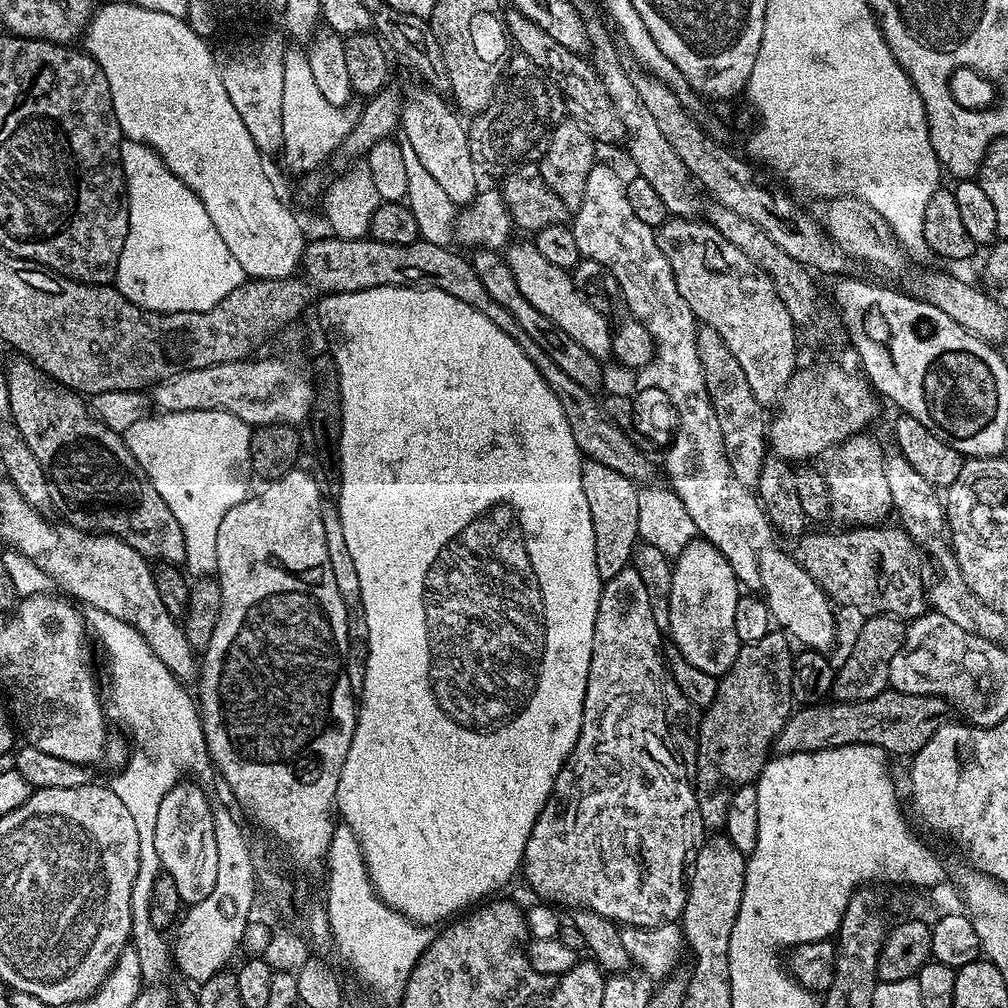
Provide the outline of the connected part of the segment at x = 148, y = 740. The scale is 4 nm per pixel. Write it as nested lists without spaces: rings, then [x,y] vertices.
[[[104,622],[100,628],[100,636],[104,639],[104,648],[108,651],[108,680],[112,685],[109,686],[109,696],[106,696],[106,712],[118,723],[128,723],[128,728],[132,731],[132,740],[136,745],[132,748],[132,753],[128,756],[128,761],[124,764],[124,772],[117,774],[110,780],[110,786],[118,798],[126,805],[126,810],[134,817],[134,826],[138,829],[140,838],[140,872],[134,880],[134,890],[132,891],[132,911],[135,913],[132,925],[132,935],[130,946],[138,954],[138,962],[142,966],[145,974],[151,973],[152,968],[160,972],[164,968],[164,963],[170,960],[170,940],[164,936],[165,933],[150,919],[149,904],[152,902],[152,882],[153,879],[161,875],[162,869],[158,850],[154,846],[154,830],[156,829],[156,819],[158,818],[158,806],[162,806],[162,798],[175,786],[181,783],[183,772],[193,772],[195,779],[205,782],[214,776],[214,765],[211,756],[208,755],[206,738],[204,737],[204,727],[200,720],[192,720],[192,712],[195,708],[156,708],[156,673],[158,671],[156,655],[150,651],[145,640],[137,638],[136,629],[121,626],[116,622]]]

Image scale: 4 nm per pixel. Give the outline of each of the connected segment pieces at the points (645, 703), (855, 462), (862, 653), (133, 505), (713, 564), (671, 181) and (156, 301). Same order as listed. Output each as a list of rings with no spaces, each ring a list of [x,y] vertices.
[[[634,566],[624,568],[609,580],[603,581],[598,602],[598,618],[594,622],[594,650],[590,658],[590,678],[586,682],[584,713],[578,742],[572,753],[568,755],[564,769],[556,776],[552,799],[534,822],[534,830],[526,842],[522,865],[523,875],[528,875],[529,886],[541,892],[544,895],[541,897],[549,898],[554,902],[566,900],[572,904],[571,906],[588,908],[590,911],[604,915],[606,919],[615,921],[620,926],[656,928],[659,924],[674,924],[681,919],[688,894],[686,865],[694,849],[706,839],[706,829],[696,801],[696,789],[689,773],[684,771],[679,755],[670,743],[670,729],[667,720],[664,719],[664,695],[660,686],[666,676],[666,656],[662,648],[660,652],[660,636],[662,636],[662,630],[658,622],[654,622],[654,610],[650,610],[650,594],[646,594],[646,585],[642,583],[642,578]]]
[[[857,434],[841,443],[838,472],[828,472],[829,506],[831,519],[841,520],[844,526],[876,526],[892,508],[890,488],[885,474],[886,457],[866,434]]]
[[[889,615],[870,616],[863,621],[860,633],[844,660],[844,665],[832,677],[831,695],[841,704],[866,702],[873,700],[879,692],[889,687],[888,663],[900,649],[900,641],[904,639],[905,625],[897,622]]]
[[[80,432],[80,436],[64,440],[64,444],[60,444],[60,448],[56,448],[56,452],[48,456],[48,460],[40,461],[55,499],[68,515],[65,516],[67,523],[89,534],[117,536],[122,542],[134,546],[134,550],[138,550],[138,554],[142,554],[149,562],[183,565],[188,551],[182,538],[182,526],[178,526],[178,518],[174,518],[162,494],[154,490],[154,482],[150,482],[148,476],[136,476],[136,468],[132,468],[133,458],[134,454],[130,454],[130,446],[126,446],[123,435],[116,440],[104,440],[104,436],[96,436],[96,432]]]
[[[695,538],[674,560],[670,590],[668,634],[692,666],[720,677],[728,672],[742,647],[734,629],[740,584],[725,556],[703,538]]]
[[[592,19],[587,21],[587,28],[588,37],[591,40],[590,63],[596,69],[598,78],[622,122],[628,152],[632,155],[633,162],[636,163],[635,171],[642,178],[646,178],[646,182],[650,182],[650,186],[654,186],[654,191],[661,196],[662,202],[666,202],[666,210],[673,217],[695,217],[699,213],[696,211],[700,208],[700,196],[696,193],[698,185],[686,170],[682,158],[678,158],[678,154],[674,154],[670,142],[666,142],[654,114],[650,114],[650,110],[646,110],[645,103],[634,90],[634,85],[623,68],[621,49],[618,44],[618,49],[616,49],[616,44],[612,41],[613,33],[611,31],[608,33],[598,21]]]
[[[121,143],[120,165],[128,194],[128,233],[122,258],[118,258],[120,273],[115,288],[127,300],[155,312],[201,312],[210,310],[244,283],[246,273],[238,266],[238,258],[230,254],[218,226],[206,214],[206,206],[162,162],[162,158],[145,144]]]

